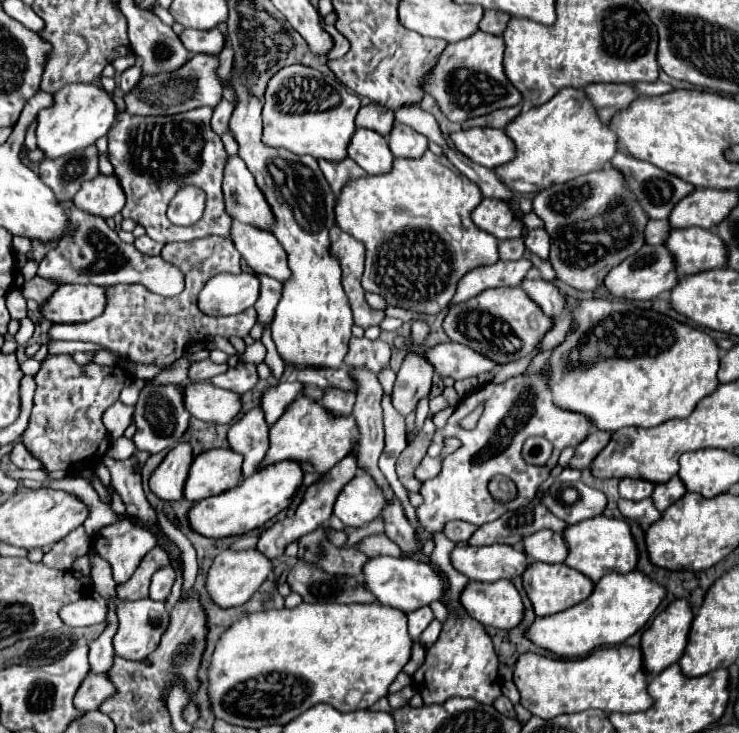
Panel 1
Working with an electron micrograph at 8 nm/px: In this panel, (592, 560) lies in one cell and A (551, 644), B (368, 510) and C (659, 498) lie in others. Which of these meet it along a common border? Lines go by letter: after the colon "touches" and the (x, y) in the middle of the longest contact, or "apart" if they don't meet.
A: touches (614, 572)
B: apart
C: apart

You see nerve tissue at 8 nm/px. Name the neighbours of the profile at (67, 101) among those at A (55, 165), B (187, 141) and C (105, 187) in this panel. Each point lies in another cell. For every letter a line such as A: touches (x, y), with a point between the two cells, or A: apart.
A: touches (71, 153)
B: touches (113, 124)
C: apart

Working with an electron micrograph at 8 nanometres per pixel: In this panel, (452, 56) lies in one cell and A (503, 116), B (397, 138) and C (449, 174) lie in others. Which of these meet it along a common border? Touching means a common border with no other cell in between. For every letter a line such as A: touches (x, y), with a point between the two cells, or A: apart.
A: touches (491, 112)
B: apart
C: apart

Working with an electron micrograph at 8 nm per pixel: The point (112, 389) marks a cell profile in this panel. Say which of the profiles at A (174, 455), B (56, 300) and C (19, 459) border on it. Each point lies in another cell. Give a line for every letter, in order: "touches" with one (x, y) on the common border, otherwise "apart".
A: apart
B: apart
C: touches (33, 455)

